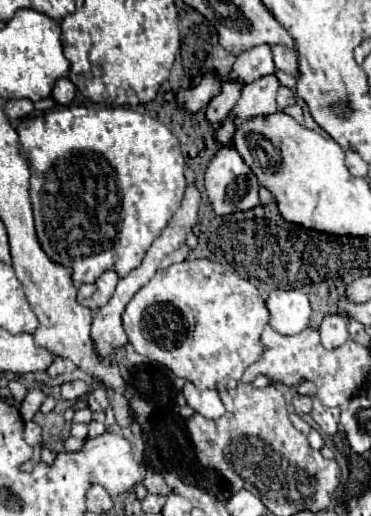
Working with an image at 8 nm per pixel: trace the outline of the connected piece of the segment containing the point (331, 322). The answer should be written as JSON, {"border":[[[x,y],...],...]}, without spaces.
{"border":[[[331,314],[331,316],[325,316],[325,320],[321,322],[319,326],[319,334],[321,334],[321,344],[327,348],[327,350],[333,350],[333,348],[339,348],[347,342],[349,338],[349,330],[347,330],[347,320],[339,314]]]}

